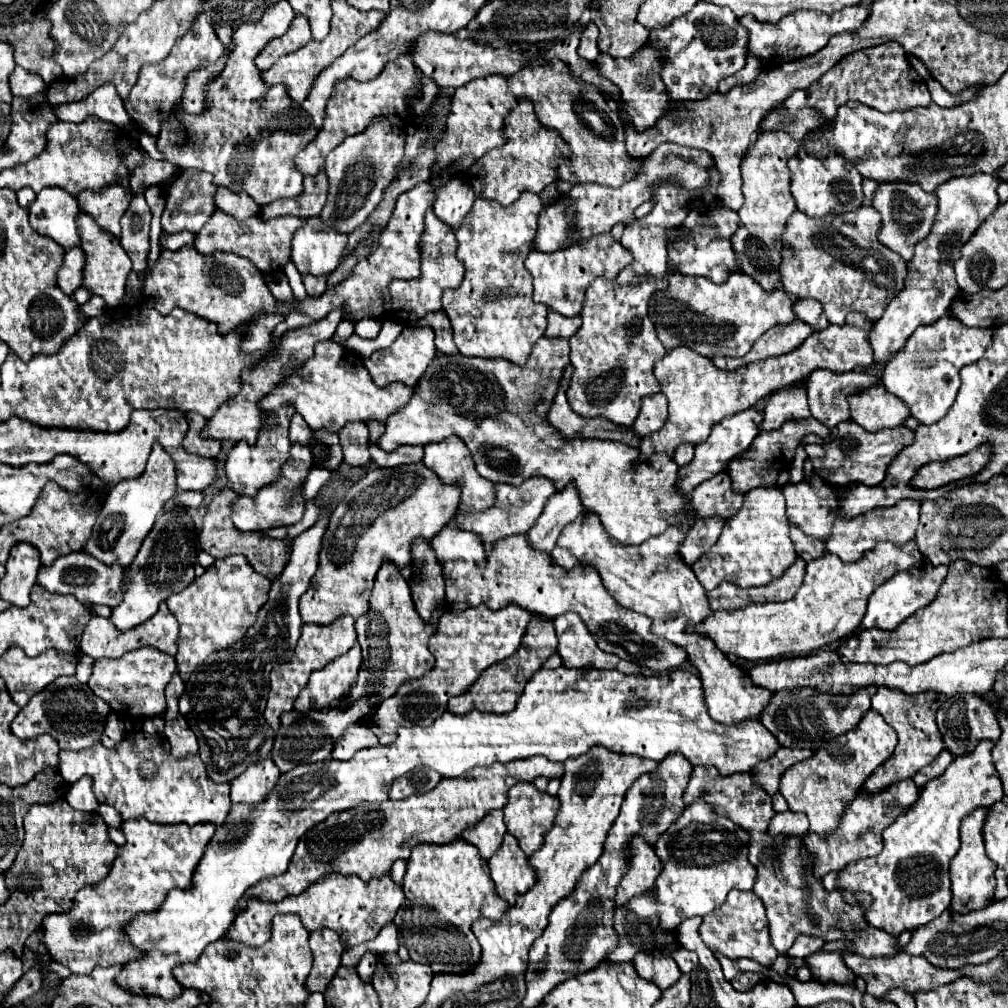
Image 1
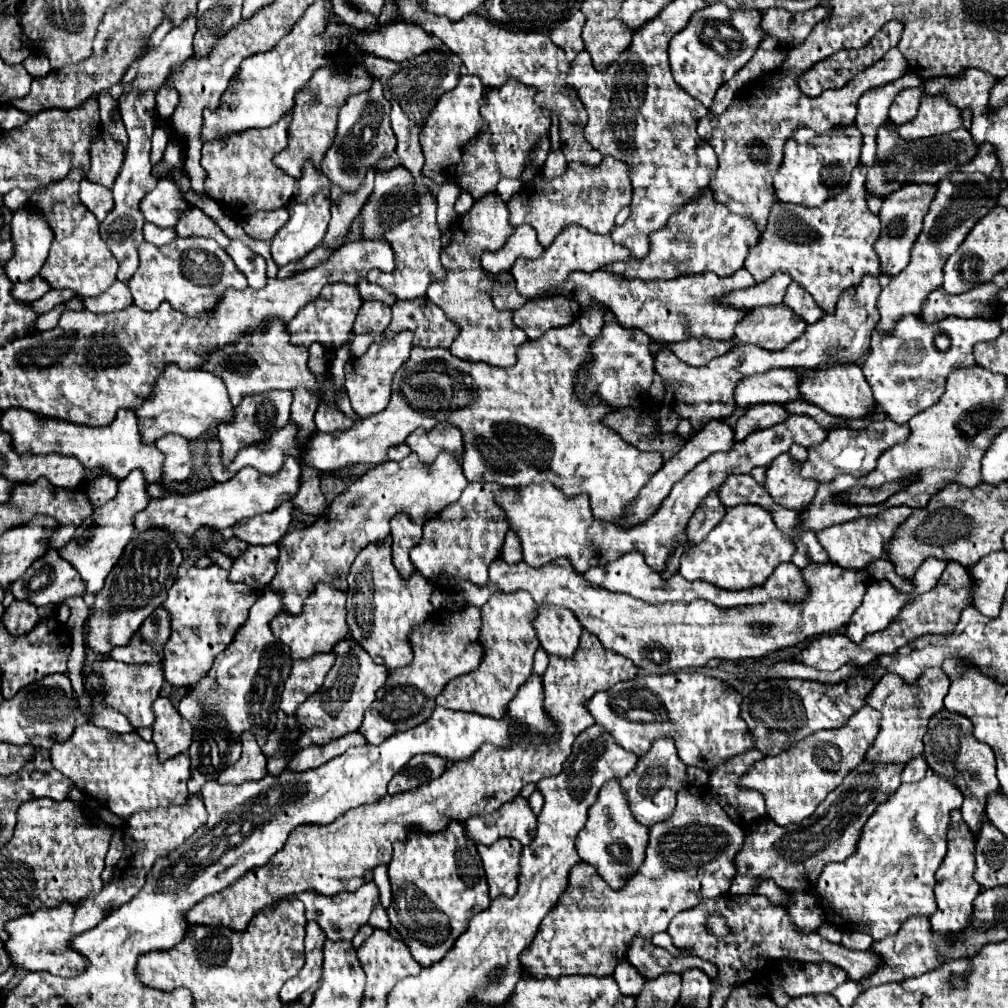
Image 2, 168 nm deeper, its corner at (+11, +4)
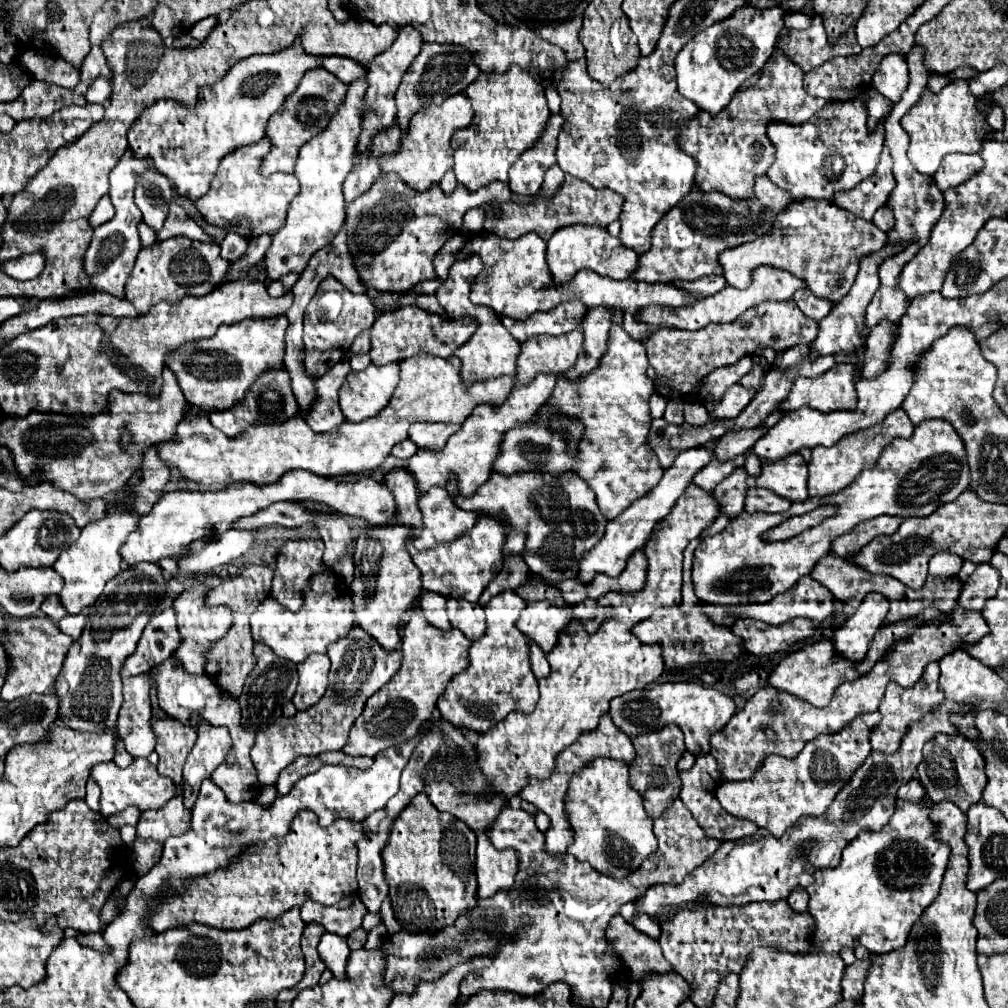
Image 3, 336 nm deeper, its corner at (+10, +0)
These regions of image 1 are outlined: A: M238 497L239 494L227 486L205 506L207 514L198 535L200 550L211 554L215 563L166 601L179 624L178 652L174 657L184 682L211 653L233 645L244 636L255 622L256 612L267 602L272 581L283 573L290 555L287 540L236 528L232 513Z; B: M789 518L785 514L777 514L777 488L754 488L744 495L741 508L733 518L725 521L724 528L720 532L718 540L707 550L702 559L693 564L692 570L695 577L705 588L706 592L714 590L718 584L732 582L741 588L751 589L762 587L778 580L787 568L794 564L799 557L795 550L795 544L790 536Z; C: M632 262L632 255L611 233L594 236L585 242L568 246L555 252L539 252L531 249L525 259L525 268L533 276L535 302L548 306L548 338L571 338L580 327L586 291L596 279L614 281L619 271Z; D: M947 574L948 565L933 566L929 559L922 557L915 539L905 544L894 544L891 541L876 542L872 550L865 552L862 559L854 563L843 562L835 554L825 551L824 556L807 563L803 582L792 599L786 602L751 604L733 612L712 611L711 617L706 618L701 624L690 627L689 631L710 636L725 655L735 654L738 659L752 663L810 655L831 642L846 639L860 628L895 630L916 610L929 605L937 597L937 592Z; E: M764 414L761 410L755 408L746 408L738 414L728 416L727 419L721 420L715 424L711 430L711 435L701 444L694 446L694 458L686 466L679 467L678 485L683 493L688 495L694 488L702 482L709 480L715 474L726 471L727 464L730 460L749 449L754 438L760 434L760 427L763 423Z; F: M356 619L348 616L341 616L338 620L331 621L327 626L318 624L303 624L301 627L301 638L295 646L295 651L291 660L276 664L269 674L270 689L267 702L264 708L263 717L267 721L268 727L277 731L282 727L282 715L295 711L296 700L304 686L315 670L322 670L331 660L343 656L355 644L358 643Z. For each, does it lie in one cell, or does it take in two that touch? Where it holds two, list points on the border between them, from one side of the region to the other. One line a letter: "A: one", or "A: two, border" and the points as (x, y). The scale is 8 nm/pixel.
A: two, border (215, 559), (231, 554), (241, 554), (256, 571), (267, 575), (272, 580)
B: one
C: two, border (550, 311), (557, 311), (561, 315), (569, 317), (579, 316)
D: two, border (922, 557), (909, 569), (899, 571), (883, 581), (870, 594), (861, 627)
E: one
F: one

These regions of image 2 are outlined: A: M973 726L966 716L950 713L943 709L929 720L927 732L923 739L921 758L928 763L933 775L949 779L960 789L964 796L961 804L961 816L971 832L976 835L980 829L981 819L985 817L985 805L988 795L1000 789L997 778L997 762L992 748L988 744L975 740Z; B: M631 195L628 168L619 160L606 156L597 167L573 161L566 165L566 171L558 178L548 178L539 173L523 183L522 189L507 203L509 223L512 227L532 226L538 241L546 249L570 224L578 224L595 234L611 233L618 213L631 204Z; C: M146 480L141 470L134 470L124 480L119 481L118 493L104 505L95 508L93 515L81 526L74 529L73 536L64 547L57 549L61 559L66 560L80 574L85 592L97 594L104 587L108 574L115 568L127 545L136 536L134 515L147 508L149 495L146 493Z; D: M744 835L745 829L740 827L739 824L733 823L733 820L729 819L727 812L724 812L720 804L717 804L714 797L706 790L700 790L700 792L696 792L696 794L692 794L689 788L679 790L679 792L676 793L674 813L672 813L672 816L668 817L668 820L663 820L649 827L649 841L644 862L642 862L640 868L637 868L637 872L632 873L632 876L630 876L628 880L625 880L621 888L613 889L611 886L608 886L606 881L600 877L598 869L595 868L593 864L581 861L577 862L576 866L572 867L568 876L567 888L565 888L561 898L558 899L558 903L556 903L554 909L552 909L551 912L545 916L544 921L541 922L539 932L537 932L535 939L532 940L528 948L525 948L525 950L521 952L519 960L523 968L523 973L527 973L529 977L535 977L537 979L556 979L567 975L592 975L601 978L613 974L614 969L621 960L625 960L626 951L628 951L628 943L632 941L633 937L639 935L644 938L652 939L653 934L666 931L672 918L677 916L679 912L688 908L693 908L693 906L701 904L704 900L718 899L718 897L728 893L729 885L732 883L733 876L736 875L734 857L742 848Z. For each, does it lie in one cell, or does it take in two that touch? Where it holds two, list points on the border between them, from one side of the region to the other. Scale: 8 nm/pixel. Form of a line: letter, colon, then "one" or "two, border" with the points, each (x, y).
A: one
B: one
C: one
D: one

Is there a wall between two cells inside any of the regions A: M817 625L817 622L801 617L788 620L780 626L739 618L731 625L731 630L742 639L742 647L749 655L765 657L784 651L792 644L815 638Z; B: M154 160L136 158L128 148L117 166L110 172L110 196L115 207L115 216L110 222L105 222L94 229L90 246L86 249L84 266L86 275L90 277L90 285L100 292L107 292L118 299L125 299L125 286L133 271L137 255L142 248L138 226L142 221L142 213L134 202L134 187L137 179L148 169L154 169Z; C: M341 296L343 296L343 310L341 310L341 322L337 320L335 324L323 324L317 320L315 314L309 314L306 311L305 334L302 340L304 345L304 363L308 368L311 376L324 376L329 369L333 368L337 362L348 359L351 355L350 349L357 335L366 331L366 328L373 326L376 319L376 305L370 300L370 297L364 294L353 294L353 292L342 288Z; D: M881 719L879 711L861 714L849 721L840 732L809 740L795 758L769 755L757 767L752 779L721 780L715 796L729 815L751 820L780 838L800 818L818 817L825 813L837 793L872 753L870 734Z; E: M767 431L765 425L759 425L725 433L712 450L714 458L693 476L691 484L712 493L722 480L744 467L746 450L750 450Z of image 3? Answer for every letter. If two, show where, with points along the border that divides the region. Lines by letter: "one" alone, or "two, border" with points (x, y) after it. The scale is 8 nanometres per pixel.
A: one
B: one
C: one
D: one
E: two, border (744, 454), (741, 453), (724, 461), (714, 457)

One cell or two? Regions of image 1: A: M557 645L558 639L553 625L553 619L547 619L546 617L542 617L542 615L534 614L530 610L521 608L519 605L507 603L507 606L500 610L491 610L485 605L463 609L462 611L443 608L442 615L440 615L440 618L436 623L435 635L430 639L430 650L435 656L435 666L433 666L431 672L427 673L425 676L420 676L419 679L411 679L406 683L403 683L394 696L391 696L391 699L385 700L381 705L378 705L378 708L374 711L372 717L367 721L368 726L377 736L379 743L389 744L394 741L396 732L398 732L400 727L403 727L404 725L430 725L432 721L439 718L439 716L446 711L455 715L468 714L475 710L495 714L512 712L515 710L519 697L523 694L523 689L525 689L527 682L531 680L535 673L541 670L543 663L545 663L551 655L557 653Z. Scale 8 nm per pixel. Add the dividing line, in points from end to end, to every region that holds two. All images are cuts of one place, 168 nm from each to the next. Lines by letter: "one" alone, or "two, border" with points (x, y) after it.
A: two, border (535, 614), (526, 627), (516, 651), (489, 665), (469, 687), (447, 702), (447, 710)

